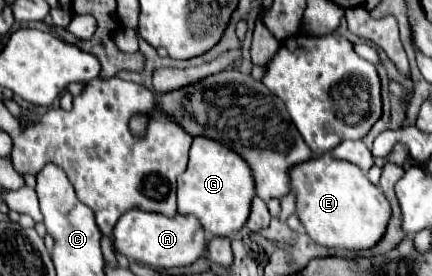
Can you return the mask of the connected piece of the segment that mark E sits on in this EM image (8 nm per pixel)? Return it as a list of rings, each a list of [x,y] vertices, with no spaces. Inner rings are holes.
[[[331,153],[313,157],[289,169],[289,185],[295,193],[297,215],[309,237],[327,247],[369,249],[385,233],[391,207],[377,185],[373,185],[357,165],[335,159]]]

